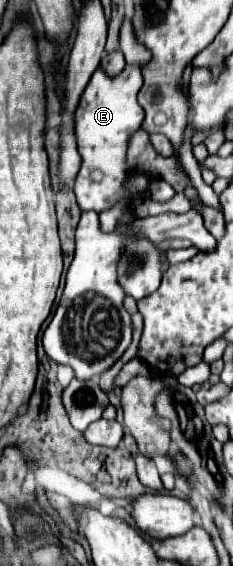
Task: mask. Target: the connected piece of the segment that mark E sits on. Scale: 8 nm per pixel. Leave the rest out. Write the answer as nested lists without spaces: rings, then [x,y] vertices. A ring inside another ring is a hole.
[[[126,65],[124,71],[116,77],[106,77],[102,69],[96,69],[78,101],[74,113],[74,131],[82,165],[76,175],[74,193],[82,211],[100,213],[124,199],[124,183],[128,179],[128,173],[132,173],[132,169],[128,169],[126,165],[128,141],[144,121],[144,109],[136,101],[140,85],[142,73],[136,65]],[[92,171],[102,171],[102,179],[92,179]]]

